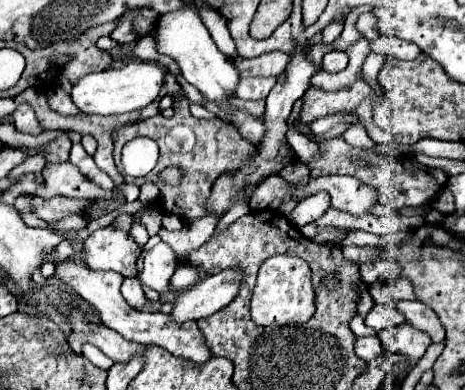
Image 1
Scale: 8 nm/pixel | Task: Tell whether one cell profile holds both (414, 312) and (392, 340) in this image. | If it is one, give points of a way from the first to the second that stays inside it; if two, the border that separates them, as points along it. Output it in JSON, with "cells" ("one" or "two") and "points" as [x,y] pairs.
{"cells":"two","points":[[406,322],[411,323],[418,330],[429,334],[432,342]]}

